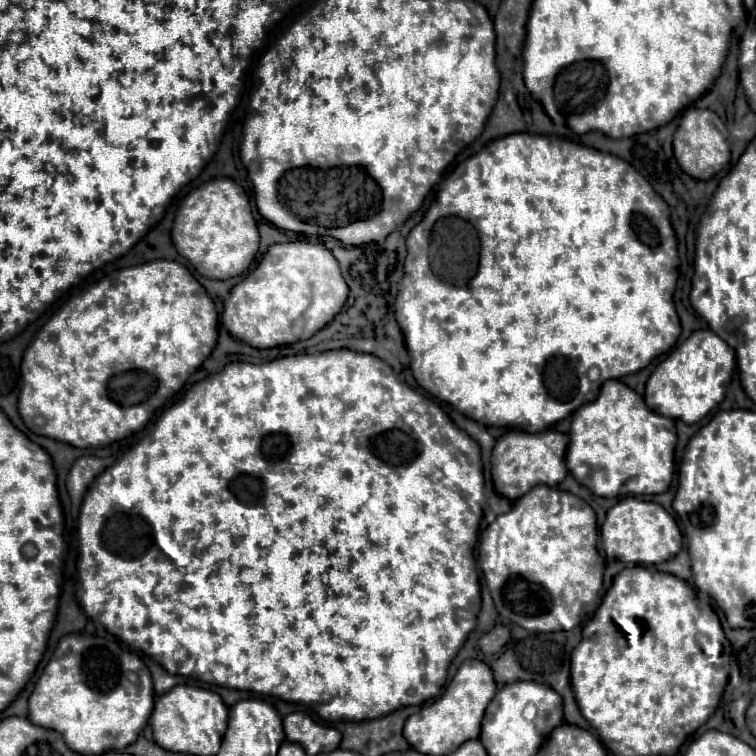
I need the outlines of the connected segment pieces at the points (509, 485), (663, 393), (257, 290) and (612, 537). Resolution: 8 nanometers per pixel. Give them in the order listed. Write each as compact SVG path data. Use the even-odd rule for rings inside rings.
M509 431L505 433L495 449L493 449L493 483L499 495L507 497L509 501L519 499L531 487L545 483L549 487L561 483L567 475L565 467L565 451L567 451L569 437L559 431L541 431L541 433L527 433L527 431Z
M711 329L693 331L687 341L667 355L665 361L657 365L645 385L645 403L651 411L681 419L685 423L697 423L703 419L711 409L715 409L729 385L731 373L735 369L735 349L731 349L719 335Z
M291 241L275 243L259 265L231 289L221 323L239 341L269 349L313 337L345 305L349 287L329 249L319 243Z
M627 496L607 511L605 523L601 525L601 541L609 559L613 557L623 563L653 565L673 559L681 549L683 537L675 519L659 503Z

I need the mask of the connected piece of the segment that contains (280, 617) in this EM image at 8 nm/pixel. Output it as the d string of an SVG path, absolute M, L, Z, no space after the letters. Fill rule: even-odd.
M333 349L333 351L317 353L317 355L281 357L281 359L269 361L269 363L261 363L261 365L253 365L253 363L229 363L229 365L223 367L223 371L219 371L219 373L203 379L203 381L197 381L185 393L185 397L179 403L175 403L173 407L169 407L157 419L153 431L147 433L141 441L127 450L123 455L115 465L111 465L111 467L101 473L95 479L92 486L89 487L88 493L85 495L85 499L83 499L83 505L81 505L79 529L77 529L79 531L79 561L77 561L77 571L79 571L79 579L81 579L79 603L81 603L83 611L91 619L101 621L101 625L111 635L114 635L135 651L140 651L141 653L145 653L145 655L149 655L149 657L153 657L165 671L169 671L173 675L185 675L189 671L189 667L195 667L195 677L193 679L199 679L199 681L205 681L207 683L207 675L211 675L211 685L223 685L223 687L229 687L229 689L255 691L255 693L263 693L263 695L273 695L273 697L279 697L279 699L285 699L285 701L291 701L291 703L321 705L321 715L319 717L323 717L325 721L363 721L363 719L377 719L377 717L387 715L387 713L391 713L391 711L395 711L399 707L419 705L419 703L423 703L423 701L433 699L435 695L439 695L439 691L441 691L441 687L445 685L445 679L447 679L447 667L449 667L451 659L457 655L457 649L465 643L469 631L475 627L477 613L479 613L479 607L481 607L479 575L477 575L477 565L475 565L475 557L473 557L473 549L477 546L480 531L479 526L483 518L483 508L485 506L481 455L479 455L479 445L469 435L465 435L461 429L457 429L437 403L433 403L431 399L419 395L418 391L398 379L396 374L393 373L393 369L385 361L381 361L379 357L369 355L369 353L357 353L357 351L351 351L351 349ZM207 549L209 549L209 563L203 563L201 557L203 557L203 553Z

